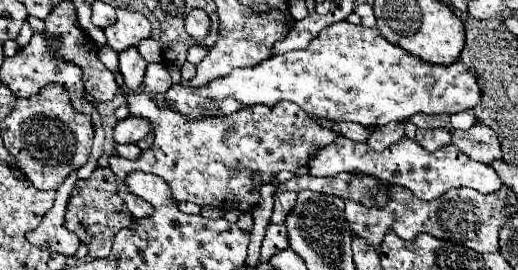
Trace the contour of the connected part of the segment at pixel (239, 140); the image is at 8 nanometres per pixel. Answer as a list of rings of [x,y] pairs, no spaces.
[[[148,64],[144,76],[144,94],[128,94],[130,116],[150,120],[154,128],[154,144],[144,150],[140,158],[126,160],[122,156],[110,156],[110,168],[116,176],[118,196],[124,200],[134,218],[152,216],[152,204],[130,194],[126,190],[124,178],[134,170],[146,170],[158,174],[166,180],[172,190],[174,202],[194,202],[198,206],[214,206],[220,210],[240,210],[250,212],[258,204],[260,194],[252,180],[254,174],[260,174],[260,182],[266,184],[280,170],[290,170],[292,174],[306,166],[310,152],[316,146],[326,146],[338,138],[336,132],[318,126],[312,118],[302,112],[296,104],[280,100],[276,108],[256,104],[256,108],[242,108],[234,116],[206,118],[206,120],[186,120],[184,116],[170,114],[170,110],[160,110],[154,104],[156,94],[164,94],[171,86],[172,79],[165,64]]]

